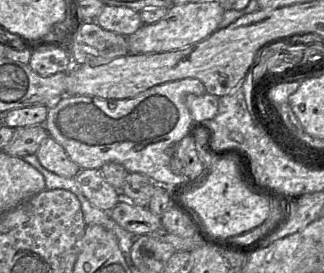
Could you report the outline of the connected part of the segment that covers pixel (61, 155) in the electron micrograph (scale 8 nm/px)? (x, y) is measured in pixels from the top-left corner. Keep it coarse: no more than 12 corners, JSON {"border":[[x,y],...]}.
{"border":[[51,136],[35,153],[41,165],[65,178],[81,168]]}

